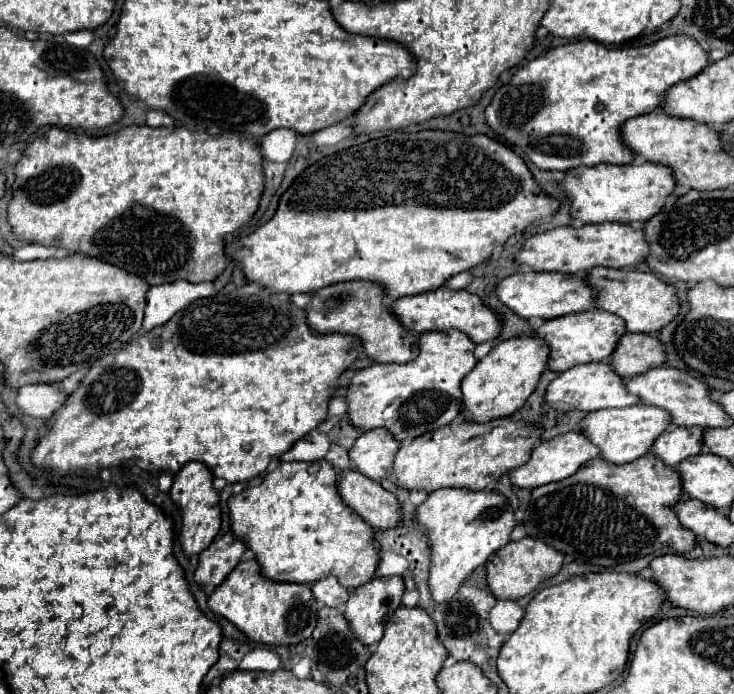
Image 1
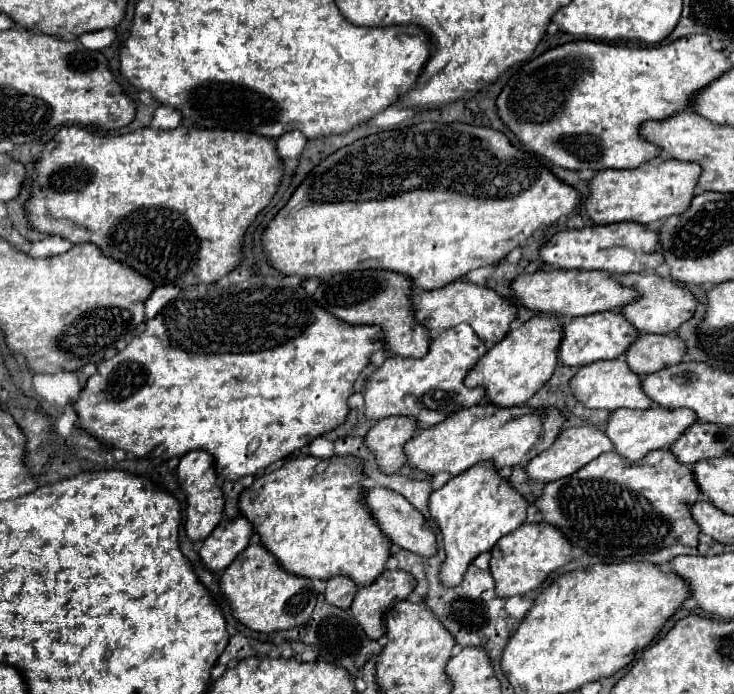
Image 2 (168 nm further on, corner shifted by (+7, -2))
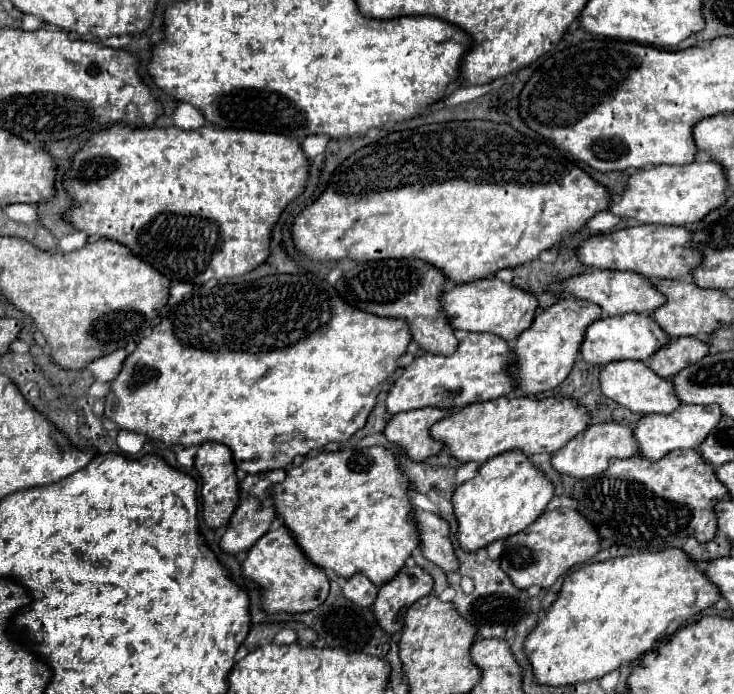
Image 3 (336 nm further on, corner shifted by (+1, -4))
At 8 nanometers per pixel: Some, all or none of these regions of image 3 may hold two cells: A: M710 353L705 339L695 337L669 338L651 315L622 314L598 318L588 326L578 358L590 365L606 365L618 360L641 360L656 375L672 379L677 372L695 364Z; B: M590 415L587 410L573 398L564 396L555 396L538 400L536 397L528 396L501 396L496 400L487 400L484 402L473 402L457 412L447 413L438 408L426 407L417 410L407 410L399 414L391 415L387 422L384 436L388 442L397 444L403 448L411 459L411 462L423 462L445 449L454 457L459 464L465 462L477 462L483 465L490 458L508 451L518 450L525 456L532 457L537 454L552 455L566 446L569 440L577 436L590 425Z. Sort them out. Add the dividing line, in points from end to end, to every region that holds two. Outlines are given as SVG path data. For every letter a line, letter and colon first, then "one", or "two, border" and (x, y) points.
A: two, border (669, 338), (657, 350), (647, 362)
B: two, border (447, 413), (429, 429), (431, 436), (444, 447)

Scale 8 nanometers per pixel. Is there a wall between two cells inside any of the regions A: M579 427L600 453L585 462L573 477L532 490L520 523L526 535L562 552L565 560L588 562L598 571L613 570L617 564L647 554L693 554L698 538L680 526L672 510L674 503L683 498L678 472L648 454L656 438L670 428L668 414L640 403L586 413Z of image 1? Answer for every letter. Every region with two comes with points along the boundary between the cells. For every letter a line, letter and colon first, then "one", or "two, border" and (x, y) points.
A: two, border (647, 454), (621, 465), (610, 464), (598, 457)

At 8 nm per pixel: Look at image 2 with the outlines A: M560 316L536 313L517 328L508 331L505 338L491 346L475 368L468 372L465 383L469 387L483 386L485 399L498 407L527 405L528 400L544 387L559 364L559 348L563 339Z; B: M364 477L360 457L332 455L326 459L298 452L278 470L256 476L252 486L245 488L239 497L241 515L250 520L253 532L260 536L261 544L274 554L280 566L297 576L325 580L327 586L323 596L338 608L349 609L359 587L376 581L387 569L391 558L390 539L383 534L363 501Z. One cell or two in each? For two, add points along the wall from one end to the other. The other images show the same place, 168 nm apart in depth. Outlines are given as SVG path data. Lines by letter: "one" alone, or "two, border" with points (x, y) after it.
A: one
B: two, border (326, 581), (336, 575), (345, 575), (352, 578), (358, 587)

